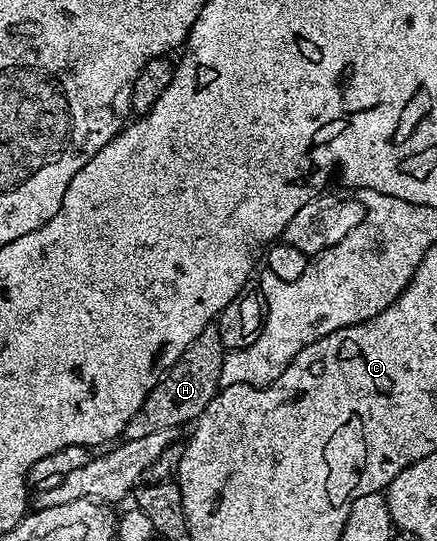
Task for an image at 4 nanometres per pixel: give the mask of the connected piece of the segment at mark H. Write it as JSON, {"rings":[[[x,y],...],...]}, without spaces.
{"rings":[[[217,326],[200,330],[200,334],[196,334],[184,354],[180,354],[178,361],[159,376],[150,389],[148,398],[144,398],[140,410],[132,414],[132,418],[126,423],[125,439],[148,438],[148,434],[157,434],[159,430],[169,428],[178,430],[181,429],[181,424],[188,426],[197,420],[208,402],[212,402],[214,395],[220,391],[220,366],[224,366],[227,351]]]}

